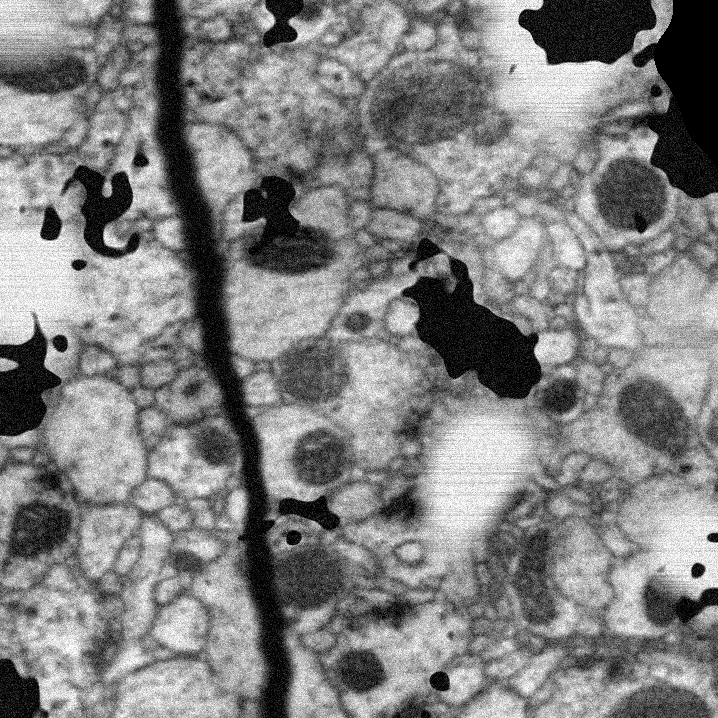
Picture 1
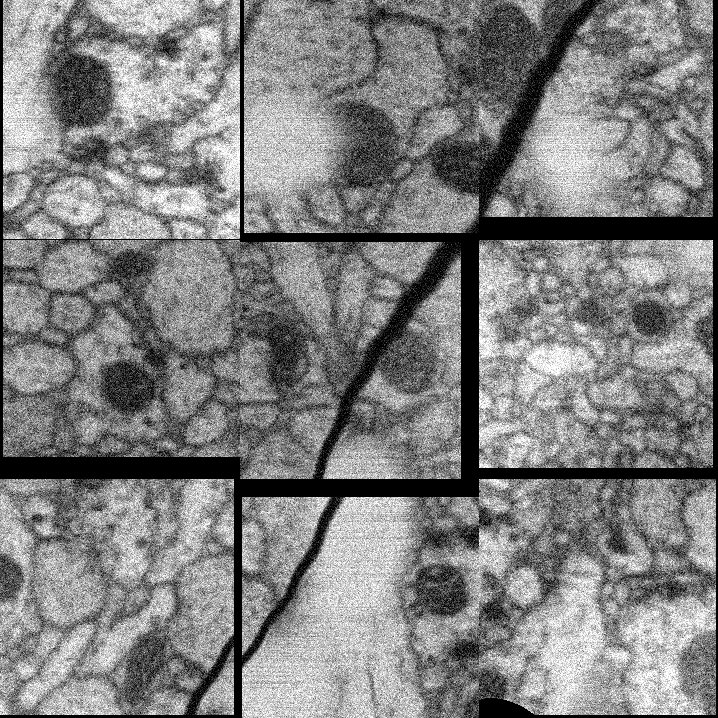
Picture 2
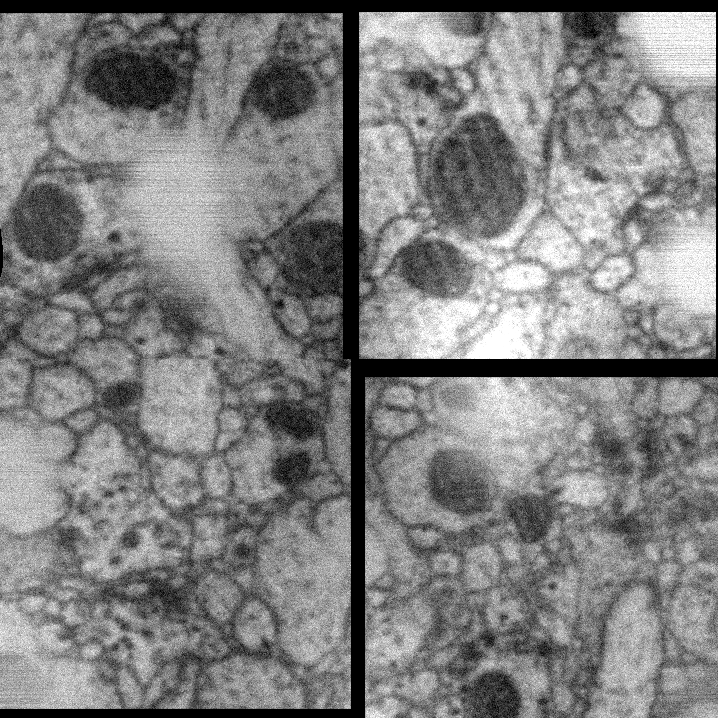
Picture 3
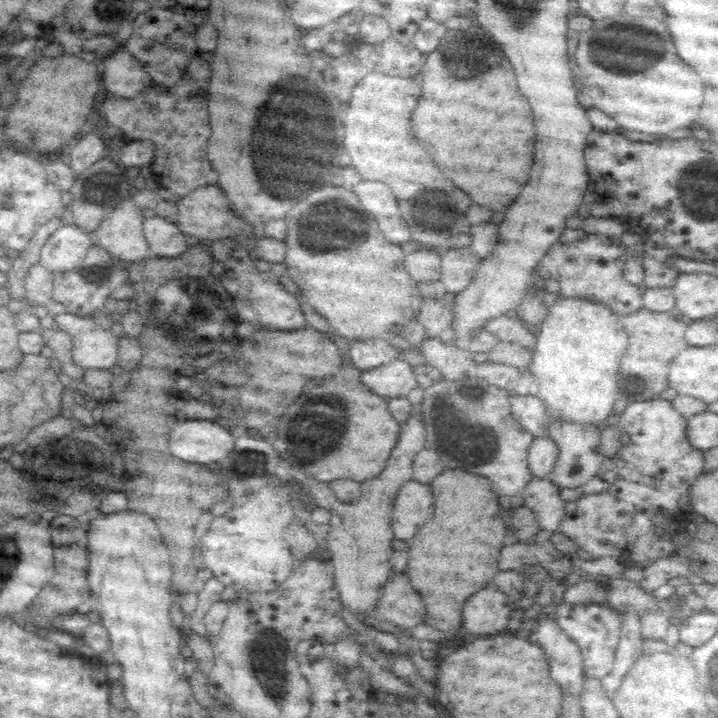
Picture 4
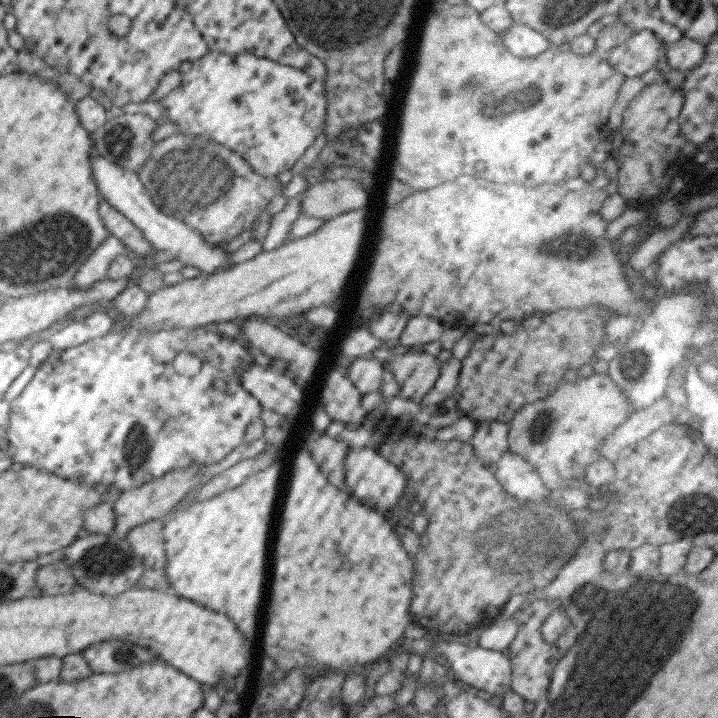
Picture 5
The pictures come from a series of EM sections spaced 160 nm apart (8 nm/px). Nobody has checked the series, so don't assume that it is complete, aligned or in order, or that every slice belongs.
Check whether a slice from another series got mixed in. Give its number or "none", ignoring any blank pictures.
5

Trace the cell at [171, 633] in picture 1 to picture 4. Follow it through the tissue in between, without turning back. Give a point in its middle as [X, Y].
[486, 612]

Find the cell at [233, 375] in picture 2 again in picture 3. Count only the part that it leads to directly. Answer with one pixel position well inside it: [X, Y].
[216, 478]

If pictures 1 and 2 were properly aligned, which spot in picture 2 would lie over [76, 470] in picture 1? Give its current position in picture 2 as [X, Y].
[167, 339]

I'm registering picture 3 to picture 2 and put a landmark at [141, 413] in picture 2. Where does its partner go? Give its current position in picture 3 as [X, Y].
[140, 541]

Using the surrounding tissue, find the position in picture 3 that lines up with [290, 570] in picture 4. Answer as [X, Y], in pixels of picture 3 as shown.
[477, 615]

